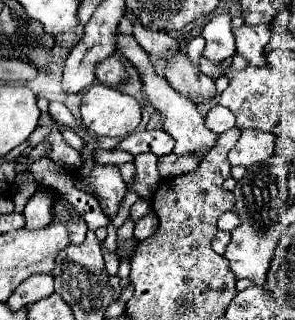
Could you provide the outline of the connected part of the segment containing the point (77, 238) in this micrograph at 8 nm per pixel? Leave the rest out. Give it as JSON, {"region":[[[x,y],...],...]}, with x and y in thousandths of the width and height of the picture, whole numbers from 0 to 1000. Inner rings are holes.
{"region":[[[254,688],[241,706],[234,706],[234,731],[241,731],[241,763],[268,763],[281,756],[288,731],[295,731],[295,700],[281,688]]]}

